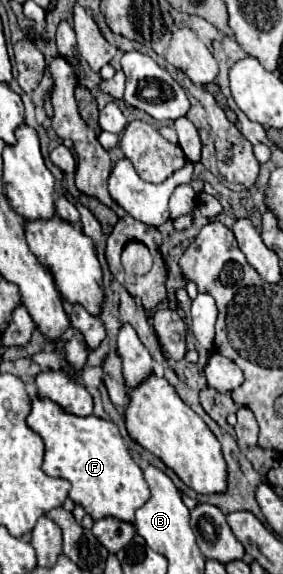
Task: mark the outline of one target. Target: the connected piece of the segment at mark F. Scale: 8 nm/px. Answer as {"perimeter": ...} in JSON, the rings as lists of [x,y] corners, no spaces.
{"perimeter":[[[34,395],[32,411],[26,423],[42,437],[46,445],[42,471],[50,477],[70,481],[70,499],[76,505],[84,507],[94,521],[114,517],[132,523],[134,511],[150,499],[150,489],[144,481],[142,469],[134,463],[118,427],[112,421],[104,421],[94,415],[68,415],[54,401],[42,401]]]}

